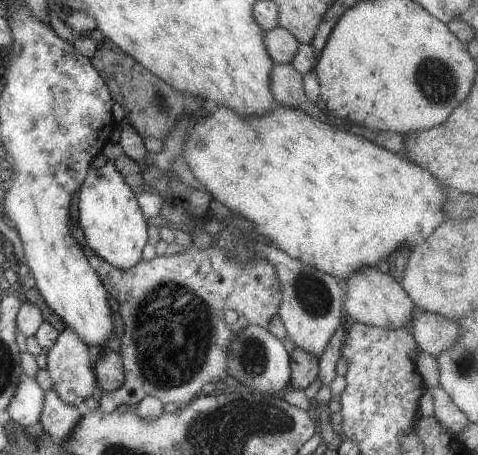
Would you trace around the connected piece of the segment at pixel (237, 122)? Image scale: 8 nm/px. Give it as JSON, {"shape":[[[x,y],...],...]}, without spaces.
{"shape":[[[275,104],[271,110],[262,116],[249,116],[248,118],[242,118],[237,113],[233,113],[231,109],[225,109],[225,107],[217,107],[215,111],[211,111],[208,107],[204,118],[195,123],[195,127],[189,133],[189,139],[182,144],[182,156],[193,177],[203,185],[206,191],[209,191],[213,199],[222,203],[231,212],[242,215],[247,221],[251,221],[255,233],[267,237],[271,244],[289,257],[298,259],[338,281],[345,281],[352,273],[354,274],[361,268],[377,267],[379,261],[385,260],[392,251],[403,243],[411,249],[417,243],[421,243],[421,239],[425,239],[441,221],[445,221],[445,213],[443,213],[445,193],[443,193],[441,183],[437,179],[433,179],[433,175],[429,175],[429,171],[421,169],[413,162],[409,163],[409,160],[403,155],[391,153],[362,136],[342,131],[307,115],[301,110],[281,104]]]}

